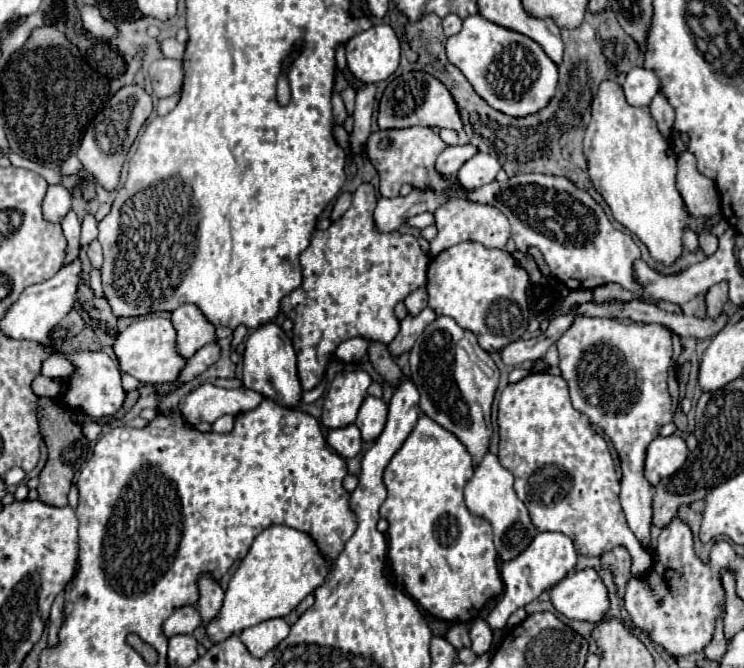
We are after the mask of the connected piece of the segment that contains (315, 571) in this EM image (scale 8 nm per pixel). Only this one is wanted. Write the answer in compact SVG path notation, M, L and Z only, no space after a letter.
M282 525L268 527L254 539L248 555L234 571L218 617L204 625L208 639L212 643L222 643L226 637L240 635L244 629L262 621L286 617L308 593L326 581L328 569L330 563L320 555L318 547L306 533Z

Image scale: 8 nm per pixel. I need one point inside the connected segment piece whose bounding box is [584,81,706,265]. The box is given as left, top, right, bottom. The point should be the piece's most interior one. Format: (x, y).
(632, 166)

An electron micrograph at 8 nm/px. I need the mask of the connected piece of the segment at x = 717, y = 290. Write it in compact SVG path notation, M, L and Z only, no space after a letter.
M720 281L718 285L712 285L706 293L706 305L708 305L708 317L718 317L722 307L728 301L728 283Z

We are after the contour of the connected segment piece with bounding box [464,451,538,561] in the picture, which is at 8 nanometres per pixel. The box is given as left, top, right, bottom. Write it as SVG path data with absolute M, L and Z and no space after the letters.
M488 451L482 457L482 461L474 467L472 477L464 485L466 507L470 509L470 513L482 515L484 519L488 519L492 523L492 527L494 527L494 545L496 545L496 551L502 557L502 561L510 561L516 555L520 555L530 545L534 535L538 533L536 527L530 521L528 509L524 507L524 503L518 499L516 491L512 489L512 483L514 483L512 473L500 465L500 461L494 453Z

